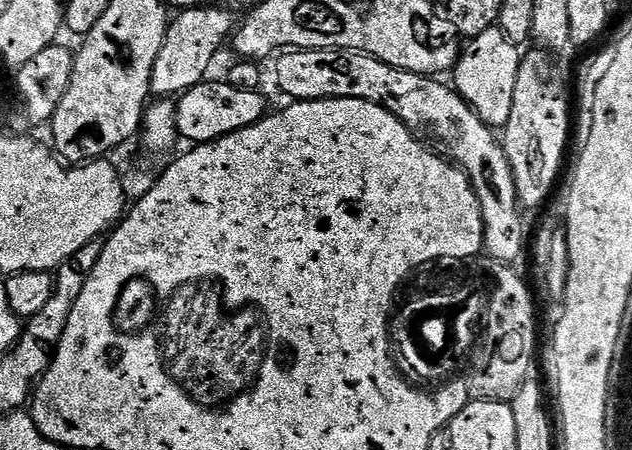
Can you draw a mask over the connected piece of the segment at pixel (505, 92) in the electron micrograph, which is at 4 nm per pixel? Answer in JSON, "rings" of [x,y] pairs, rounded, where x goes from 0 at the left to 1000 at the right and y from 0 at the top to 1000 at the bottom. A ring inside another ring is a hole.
{"rings":[[[791,62],[741,87],[742,102],[725,127],[720,149],[720,198],[737,231],[777,284],[797,284],[815,222],[815,178],[821,169],[826,113]]]}

